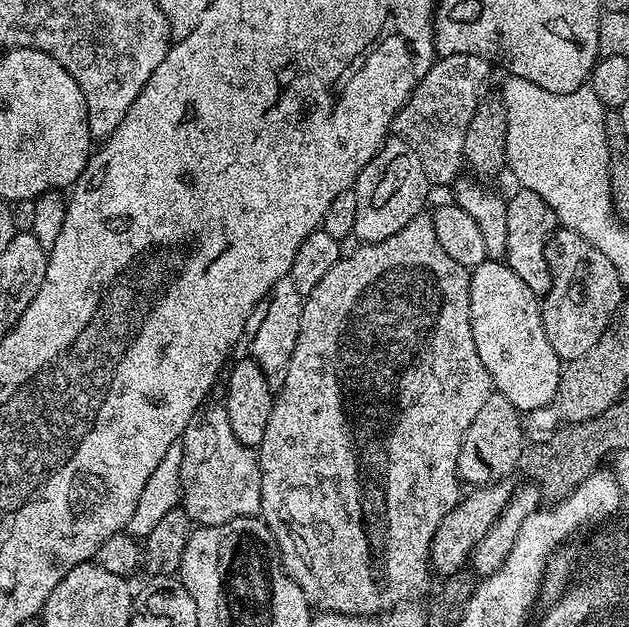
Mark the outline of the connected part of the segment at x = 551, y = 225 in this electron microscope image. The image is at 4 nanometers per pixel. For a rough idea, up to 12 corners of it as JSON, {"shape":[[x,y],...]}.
{"shape":[[539,193],[508,196],[507,253],[515,277],[544,297],[557,214]]}

